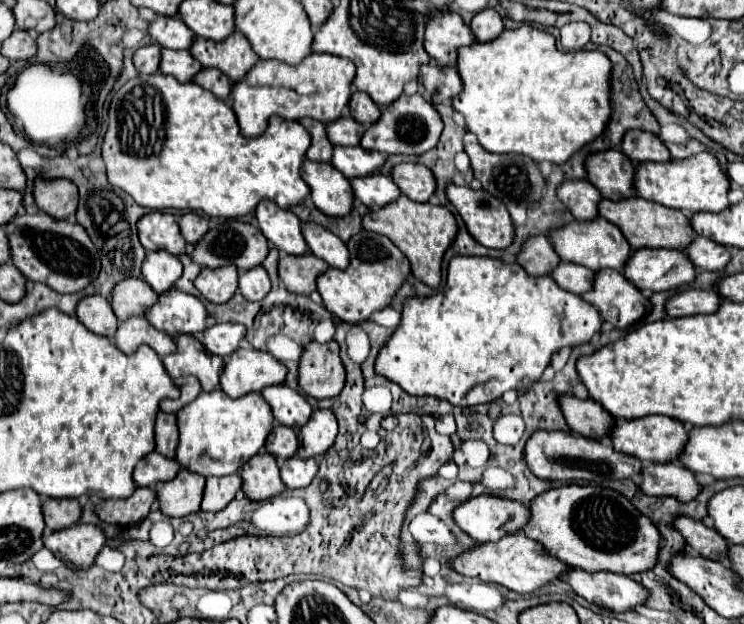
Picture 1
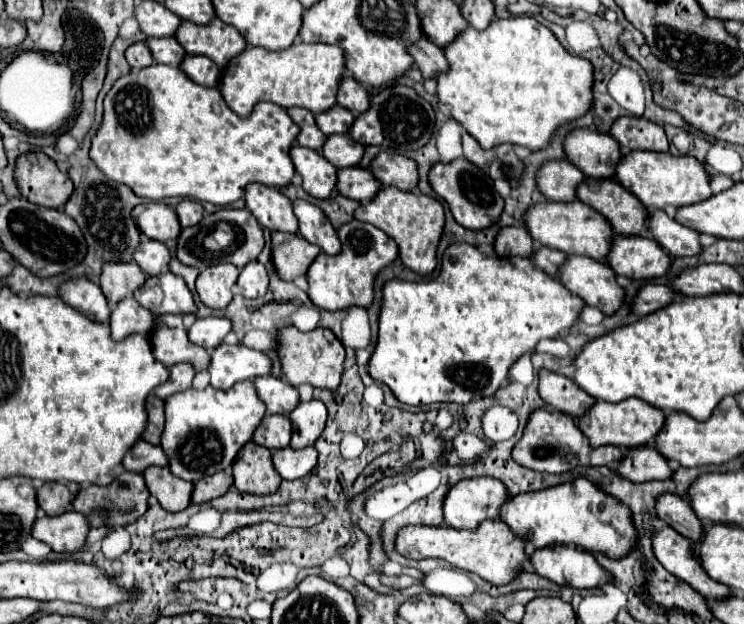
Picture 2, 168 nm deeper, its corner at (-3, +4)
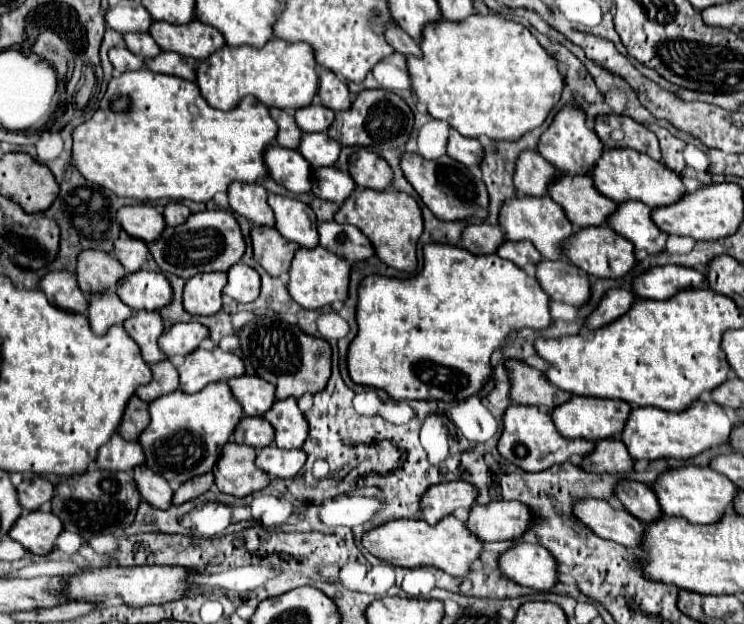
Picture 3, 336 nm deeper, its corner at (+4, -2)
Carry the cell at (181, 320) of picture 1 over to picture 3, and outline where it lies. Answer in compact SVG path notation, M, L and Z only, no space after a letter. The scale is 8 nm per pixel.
M145 269L123 277L117 285L117 295L133 311L159 311L173 301L173 289L167 277Z

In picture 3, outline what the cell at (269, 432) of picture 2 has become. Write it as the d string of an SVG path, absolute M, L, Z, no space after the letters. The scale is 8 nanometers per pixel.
M243 417L233 433L233 441L263 449L275 441L275 429L263 417Z

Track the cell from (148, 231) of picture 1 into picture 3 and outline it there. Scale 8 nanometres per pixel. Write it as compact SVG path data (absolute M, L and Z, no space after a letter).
M149 205L125 207L121 209L121 213L117 213L117 221L131 237L141 239L145 243L153 243L165 231L163 215Z

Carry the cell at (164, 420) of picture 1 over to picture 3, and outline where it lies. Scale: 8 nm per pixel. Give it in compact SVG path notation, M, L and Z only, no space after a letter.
M131 397L123 421L119 425L119 435L127 441L139 441L139 435L145 431L149 421L149 405L139 397Z

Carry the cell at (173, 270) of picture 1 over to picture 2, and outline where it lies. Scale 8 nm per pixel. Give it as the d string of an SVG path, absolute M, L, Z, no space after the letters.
M142 235L136 253L134 253L134 261L140 265L140 269L146 275L160 275L168 269L168 261L170 261L170 251L164 243L148 239Z

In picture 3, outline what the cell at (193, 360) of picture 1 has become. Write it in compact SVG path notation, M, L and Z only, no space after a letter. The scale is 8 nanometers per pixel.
M135 313L129 321L125 321L125 331L139 345L141 355L147 363L169 359L159 347L159 337L165 331L159 313Z

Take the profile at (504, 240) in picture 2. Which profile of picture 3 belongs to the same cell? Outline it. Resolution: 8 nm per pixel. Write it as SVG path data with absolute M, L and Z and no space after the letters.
M469 225L463 231L463 247L475 255L497 253L499 245L505 241L503 229L499 225Z

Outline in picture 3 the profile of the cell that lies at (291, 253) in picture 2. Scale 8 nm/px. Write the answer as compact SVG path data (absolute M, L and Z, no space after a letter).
M253 227L251 241L255 261L273 277L281 277L289 271L295 251L299 249L297 243L287 241L277 229L269 227Z

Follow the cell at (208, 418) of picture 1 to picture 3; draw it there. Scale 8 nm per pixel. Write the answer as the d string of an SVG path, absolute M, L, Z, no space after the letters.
M221 381L217 385L207 385L195 395L175 391L173 395L157 397L157 401L151 401L149 405L149 415L151 423L139 437L147 457L145 463L149 469L165 477L169 485L177 487L193 477L213 471L223 445L231 439L243 417L243 407L233 397L231 387Z

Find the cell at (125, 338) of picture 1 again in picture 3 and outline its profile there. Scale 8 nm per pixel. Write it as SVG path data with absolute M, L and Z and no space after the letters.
M107 289L105 293L97 293L91 297L89 303L89 323L95 335L107 335L109 327L123 325L133 311L117 297L113 289Z

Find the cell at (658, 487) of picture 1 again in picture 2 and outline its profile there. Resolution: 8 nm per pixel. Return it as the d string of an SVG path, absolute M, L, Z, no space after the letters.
M636 447L636 451L626 451L616 473L636 483L672 477L672 469L654 447Z

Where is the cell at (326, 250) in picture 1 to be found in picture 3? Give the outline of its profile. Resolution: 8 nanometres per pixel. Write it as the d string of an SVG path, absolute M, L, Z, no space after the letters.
M271 193L269 205L271 205L275 219L277 219L275 229L287 241L295 241L295 243L299 243L301 247L307 247L307 249L313 249L313 247L319 245L317 225L311 221L311 217L307 213L309 207L305 203Z

